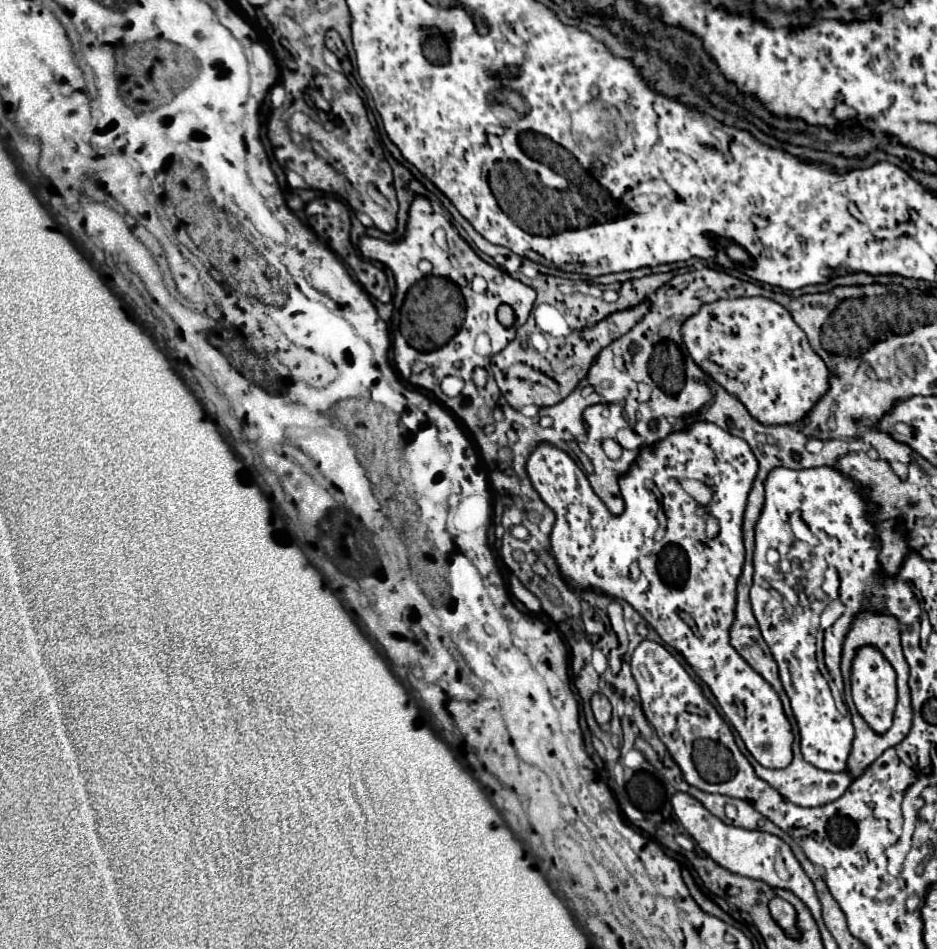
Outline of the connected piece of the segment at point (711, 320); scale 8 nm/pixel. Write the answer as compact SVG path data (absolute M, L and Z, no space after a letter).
M765 297L717 299L701 305L683 327L681 337L691 359L709 373L725 391L737 391L737 379L749 363L777 363L781 371L801 379L801 391L817 391L817 383L829 383L831 371L811 349L803 329L791 319L789 311Z

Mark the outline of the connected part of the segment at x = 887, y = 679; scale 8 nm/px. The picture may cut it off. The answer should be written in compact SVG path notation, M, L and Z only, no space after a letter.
M863 645L857 649L851 663L851 693L853 693L853 701L859 715L869 723L869 727L877 735L883 735L893 721L897 689L895 689L895 669L891 667L891 663L883 657L879 649L871 645Z

